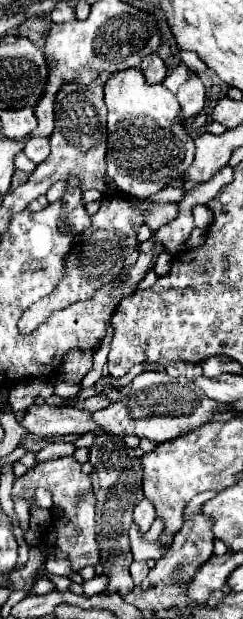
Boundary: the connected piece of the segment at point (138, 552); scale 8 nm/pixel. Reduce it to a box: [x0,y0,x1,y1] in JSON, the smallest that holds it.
[130,522,164,560]

